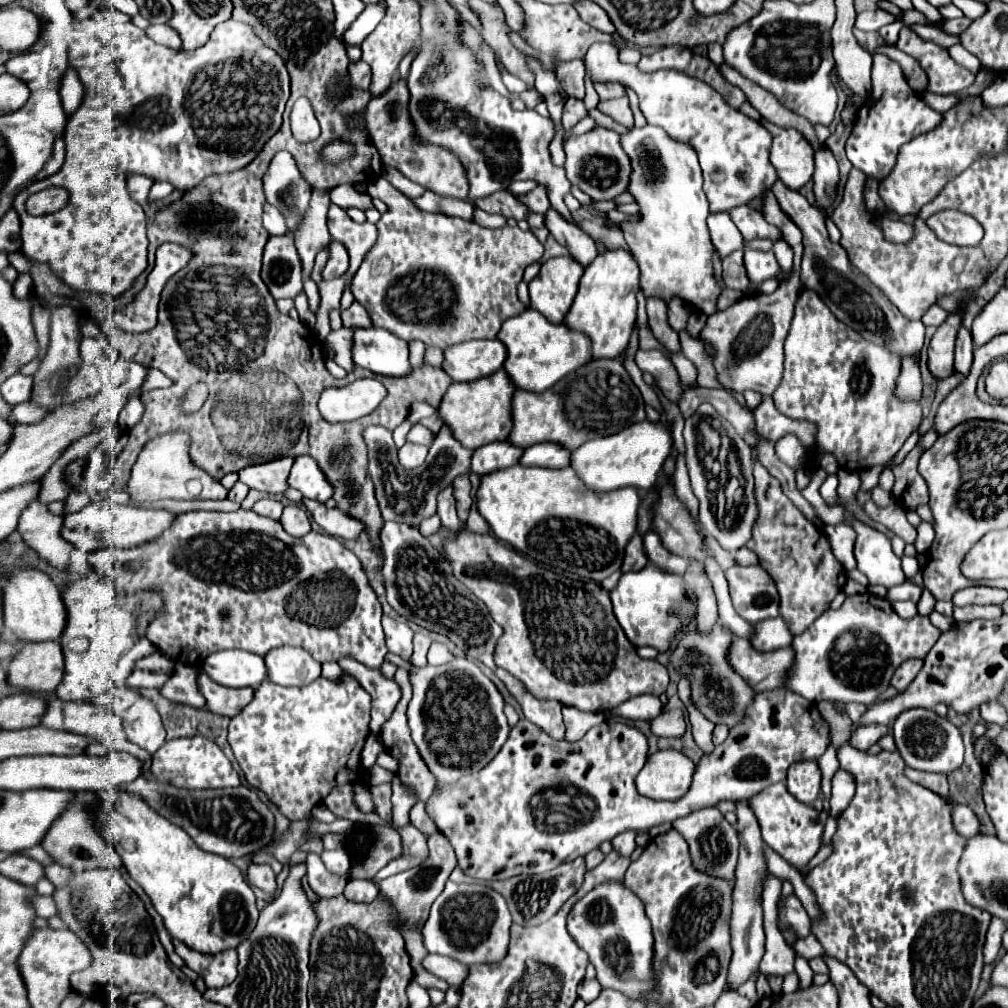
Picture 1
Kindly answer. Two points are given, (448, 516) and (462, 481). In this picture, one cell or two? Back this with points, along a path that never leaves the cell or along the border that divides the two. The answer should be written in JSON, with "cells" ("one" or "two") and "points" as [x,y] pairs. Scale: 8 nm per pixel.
{"cells":"two","points":[[453,483],[457,516],[459,517],[459,520],[465,522]]}

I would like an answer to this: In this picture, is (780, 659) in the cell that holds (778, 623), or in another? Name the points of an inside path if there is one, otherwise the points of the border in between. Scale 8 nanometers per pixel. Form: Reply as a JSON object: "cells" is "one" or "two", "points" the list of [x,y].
{"cells":"two","points":[[750,639],[750,645],[755,650],[758,650],[758,653],[769,653],[775,650],[788,649],[788,647],[792,647]]}

